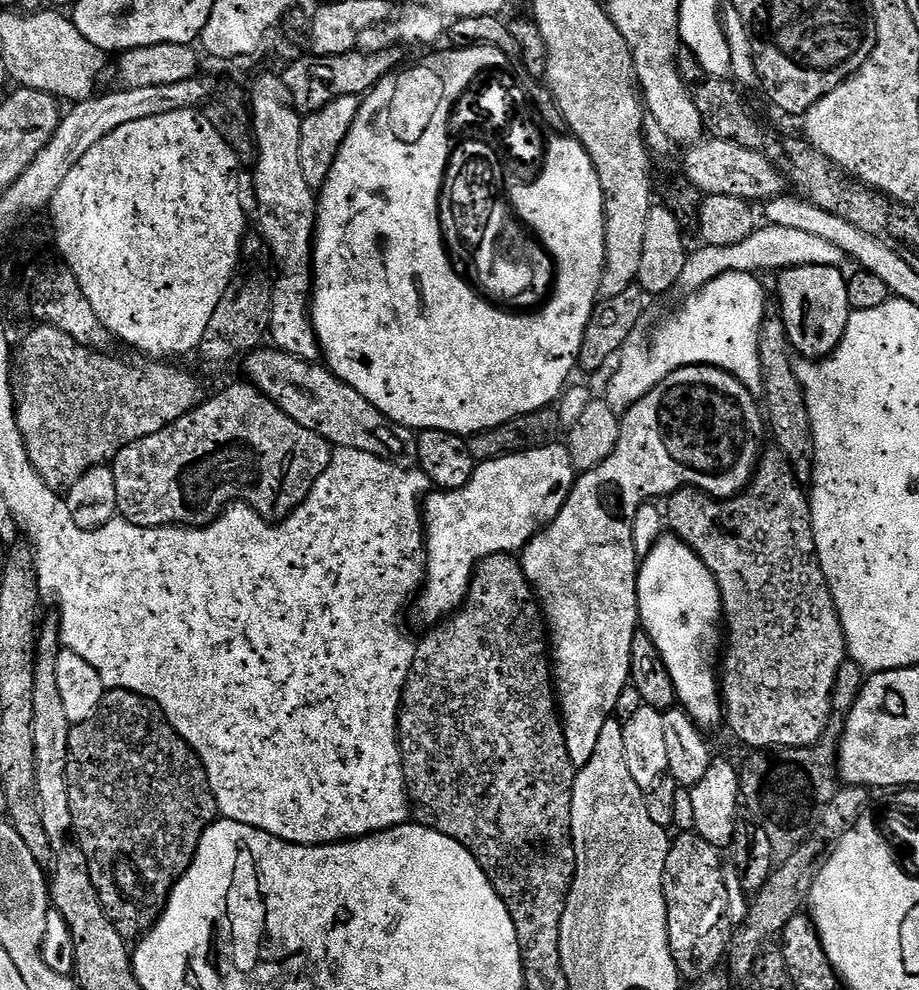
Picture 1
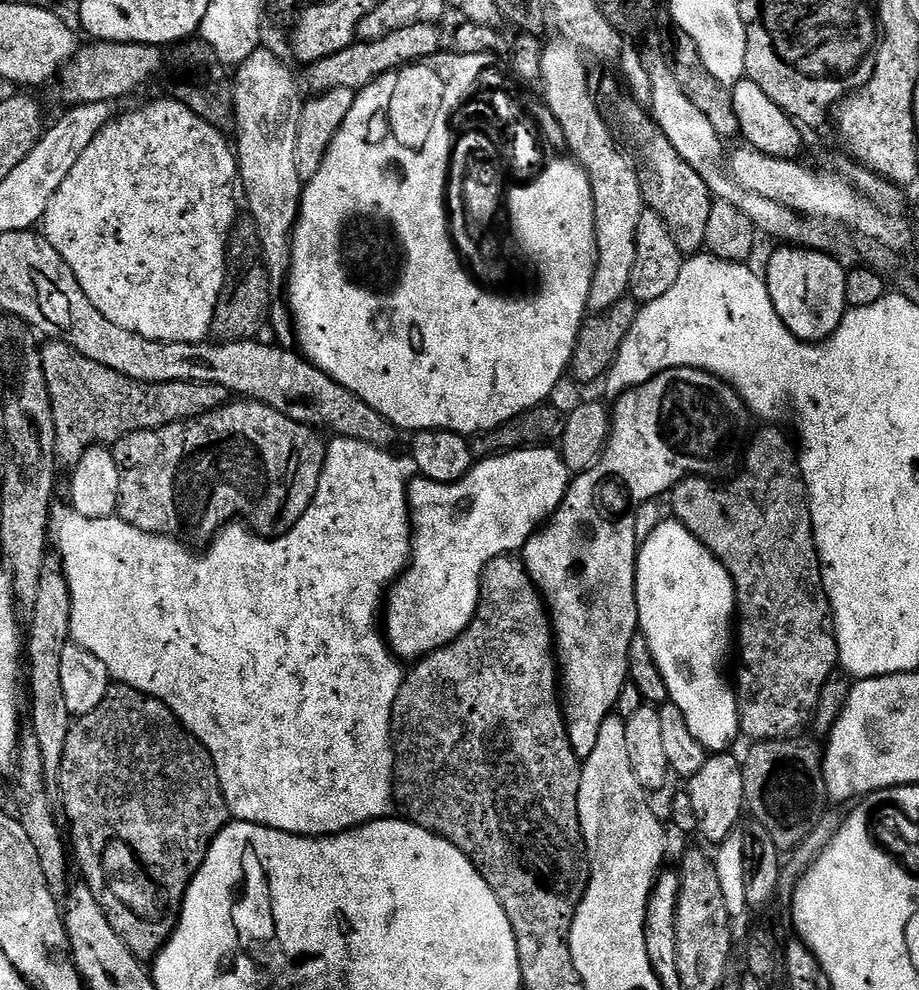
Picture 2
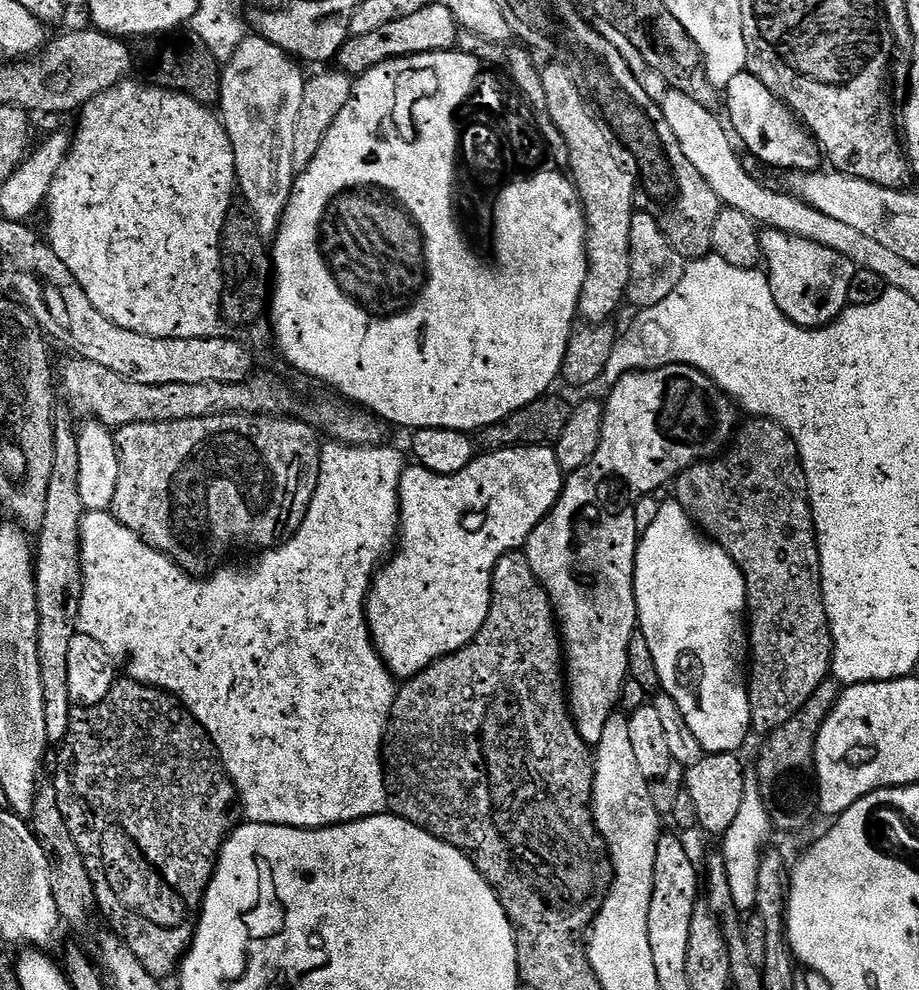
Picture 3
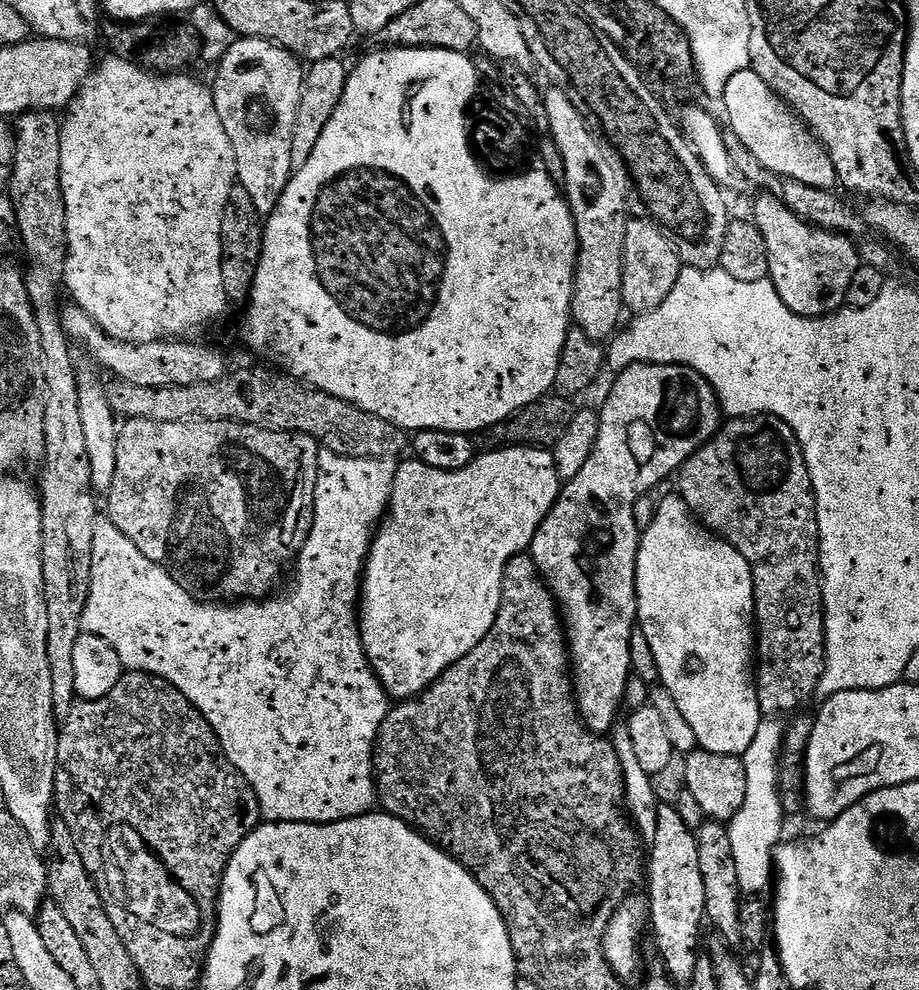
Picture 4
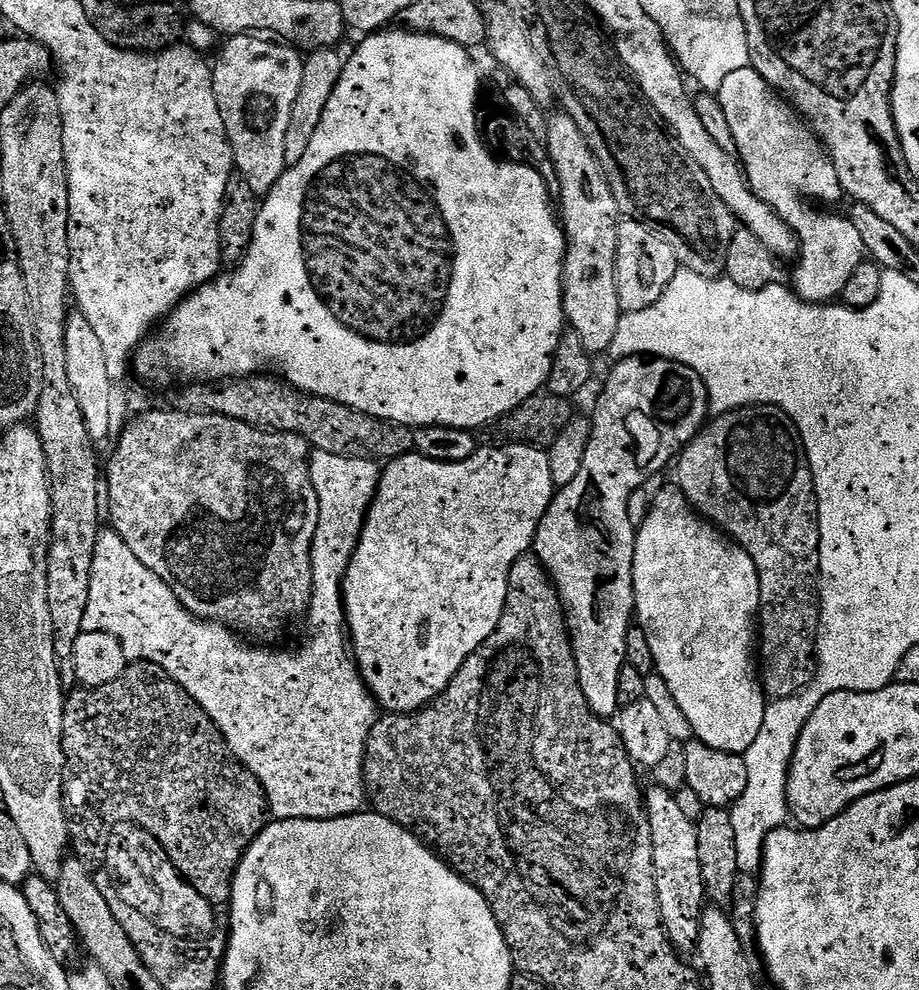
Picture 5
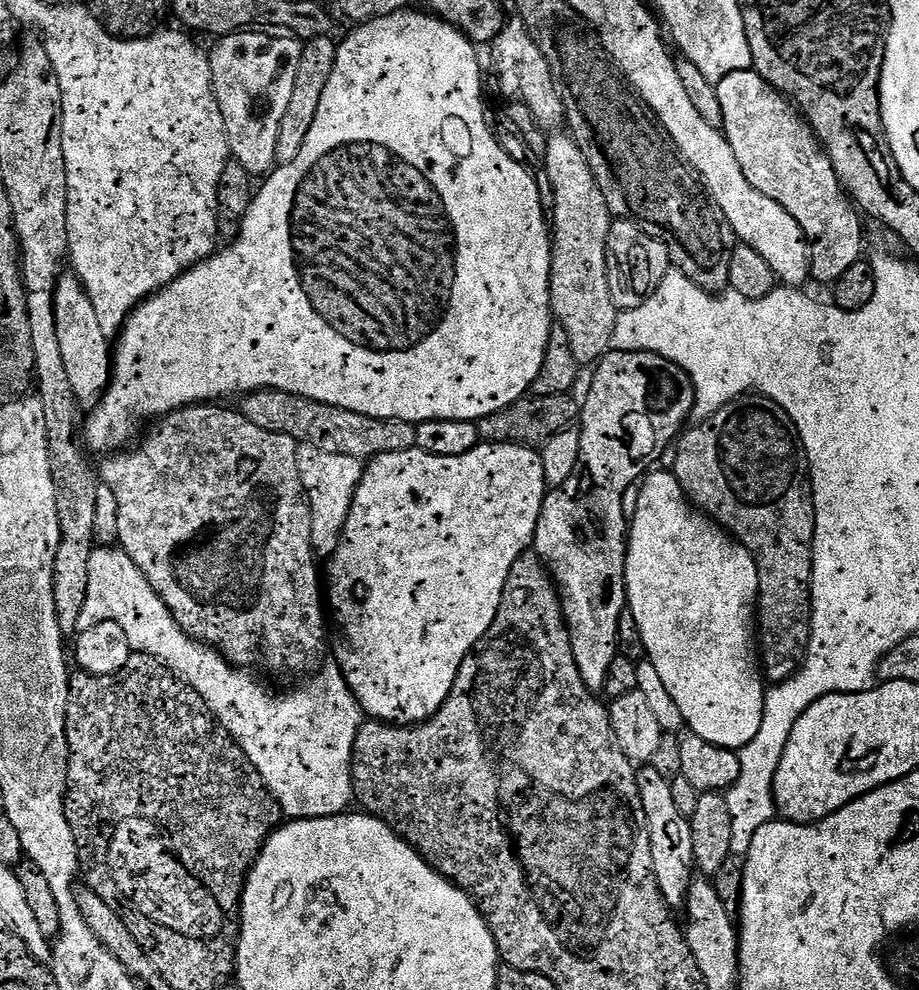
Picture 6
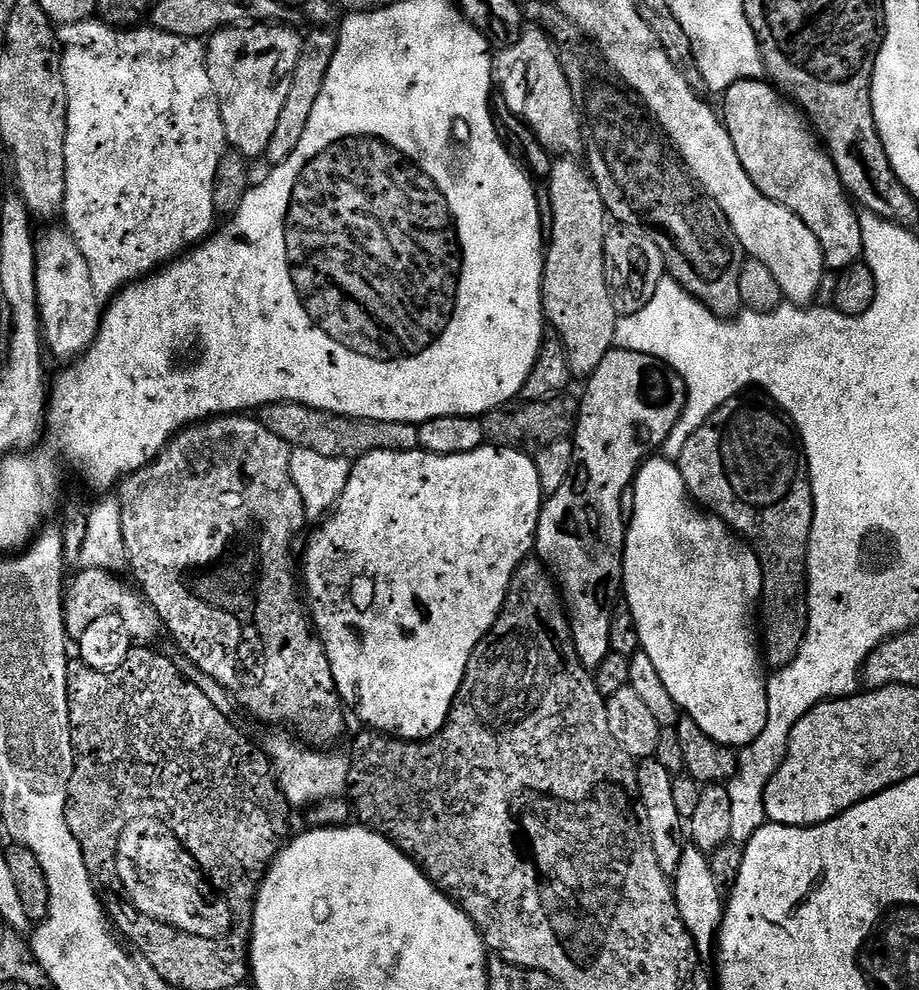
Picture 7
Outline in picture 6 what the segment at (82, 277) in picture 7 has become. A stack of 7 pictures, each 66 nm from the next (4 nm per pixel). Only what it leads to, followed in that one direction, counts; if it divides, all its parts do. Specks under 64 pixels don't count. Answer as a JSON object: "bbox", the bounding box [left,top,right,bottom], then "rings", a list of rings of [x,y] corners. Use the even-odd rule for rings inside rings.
{"bbox":[54,274,110,410],"rings":[[[74,274],[61,275],[54,292],[54,322],[58,326],[58,347],[62,349],[62,362],[66,362],[66,374],[80,407],[91,410],[96,407],[110,383],[110,340],[98,326],[98,314],[94,314],[94,302],[84,292],[84,286]]]}

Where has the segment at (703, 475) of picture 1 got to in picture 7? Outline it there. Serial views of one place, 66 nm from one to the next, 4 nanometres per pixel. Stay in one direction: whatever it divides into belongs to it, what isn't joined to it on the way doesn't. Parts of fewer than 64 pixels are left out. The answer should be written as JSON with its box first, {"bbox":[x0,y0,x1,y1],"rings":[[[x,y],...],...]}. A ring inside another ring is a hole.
{"bbox":[534,347,688,670],"rings":[[[617,347],[598,362],[598,370],[587,377],[586,384],[588,389],[578,400],[576,431],[571,437],[574,446],[572,469],[562,487],[545,499],[536,527],[534,552],[555,580],[564,601],[582,666],[594,670],[602,666],[602,658],[612,651],[610,622],[624,586],[626,523],[622,518],[622,492],[633,485],[641,464],[657,450],[663,449],[670,430],[674,430],[678,418],[682,418],[688,388],[676,371],[656,356]]]}

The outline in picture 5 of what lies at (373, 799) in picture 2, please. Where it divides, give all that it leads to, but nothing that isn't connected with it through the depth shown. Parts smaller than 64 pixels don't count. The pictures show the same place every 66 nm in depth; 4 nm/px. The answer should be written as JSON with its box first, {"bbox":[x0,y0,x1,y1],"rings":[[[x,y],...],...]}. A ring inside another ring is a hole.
{"bbox":[84,451,381,820],"rings":[[[313,451],[310,456],[310,467],[312,470],[312,481],[314,490],[318,494],[320,503],[320,521],[316,537],[312,543],[312,600],[308,603],[306,619],[312,627],[312,637],[309,638],[308,644],[301,646],[297,652],[271,652],[268,648],[251,648],[237,633],[230,628],[225,628],[222,624],[211,622],[201,622],[184,611],[176,596],[154,574],[154,570],[146,570],[138,558],[122,542],[122,538],[116,532],[111,530],[101,531],[96,549],[94,550],[94,566],[90,574],[90,602],[86,606],[86,618],[84,619],[84,631],[86,632],[105,632],[114,638],[120,640],[124,647],[124,653],[128,655],[129,661],[143,662],[146,664],[157,664],[206,710],[206,714],[216,723],[218,730],[224,735],[224,742],[228,749],[232,751],[233,756],[258,778],[258,782],[264,788],[264,797],[268,800],[269,813],[278,820],[332,820],[335,816],[350,816],[365,807],[366,793],[364,790],[364,747],[368,741],[370,730],[376,725],[378,719],[378,705],[372,693],[369,692],[364,680],[360,676],[360,670],[356,666],[355,659],[350,655],[346,647],[346,621],[344,618],[344,575],[352,561],[354,550],[360,541],[360,531],[364,528],[364,519],[368,517],[368,508],[372,504],[372,499],[376,497],[376,488],[380,484],[381,465],[374,460],[359,460],[358,458],[346,458],[338,454],[326,454],[325,452]]]}

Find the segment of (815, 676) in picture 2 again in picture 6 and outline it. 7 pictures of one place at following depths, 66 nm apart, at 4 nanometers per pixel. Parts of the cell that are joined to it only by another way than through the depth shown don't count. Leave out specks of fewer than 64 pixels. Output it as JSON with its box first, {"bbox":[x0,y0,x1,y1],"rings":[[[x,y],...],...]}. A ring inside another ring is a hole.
{"bbox":[674,394,816,682],"rings":[[[752,394],[732,400],[704,420],[693,423],[679,437],[675,452],[674,475],[688,499],[705,516],[712,517],[725,532],[744,544],[758,566],[758,656],[762,661],[762,672],[772,682],[788,680],[800,671],[812,633],[812,543],[816,511],[812,473],[808,470],[808,455],[804,453],[798,430],[790,414],[786,414],[778,402]]]}

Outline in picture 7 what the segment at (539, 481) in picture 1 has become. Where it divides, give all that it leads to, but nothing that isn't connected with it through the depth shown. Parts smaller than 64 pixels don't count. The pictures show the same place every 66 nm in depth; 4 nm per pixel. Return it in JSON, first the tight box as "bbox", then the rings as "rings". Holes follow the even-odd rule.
{"bbox":[302,442,545,740],"rings":[[[486,442],[470,454],[439,456],[433,452],[395,452],[374,450],[359,457],[353,463],[352,473],[346,482],[346,490],[340,496],[330,515],[312,532],[302,556],[302,592],[308,595],[306,611],[313,629],[324,644],[328,661],[334,674],[340,699],[349,709],[356,711],[361,725],[385,734],[398,734],[402,740],[427,740],[438,734],[450,714],[450,706],[462,686],[470,654],[482,642],[482,638],[500,617],[502,606],[508,597],[508,587],[518,566],[533,551],[536,542],[536,527],[545,494],[538,482],[536,461],[529,453],[519,448],[502,448]]]}

